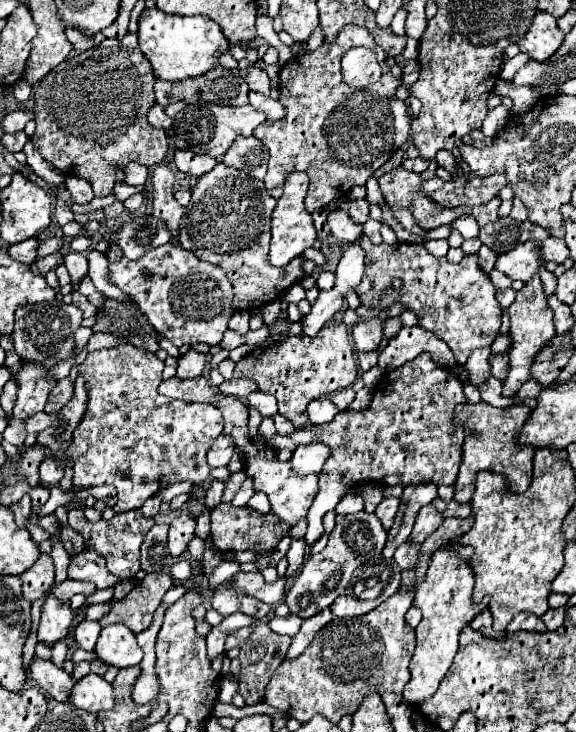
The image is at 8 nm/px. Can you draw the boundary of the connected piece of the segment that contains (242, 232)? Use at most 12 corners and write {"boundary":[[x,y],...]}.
{"boundary":[[223,163],[193,187],[179,243],[225,269],[233,311],[305,277],[269,263],[277,201]]}

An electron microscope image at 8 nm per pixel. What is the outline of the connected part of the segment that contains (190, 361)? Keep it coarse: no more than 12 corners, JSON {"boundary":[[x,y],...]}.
{"boundary":[[189,349],[179,357],[177,377],[199,377],[205,355]]}

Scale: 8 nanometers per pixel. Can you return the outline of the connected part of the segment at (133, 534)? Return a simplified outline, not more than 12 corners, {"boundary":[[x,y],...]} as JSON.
{"boundary":[[69,507],[69,527],[87,537],[121,581],[133,579],[139,547],[155,525],[141,509],[91,523]]}

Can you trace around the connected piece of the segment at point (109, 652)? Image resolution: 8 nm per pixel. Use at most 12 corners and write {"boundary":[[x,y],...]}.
{"boundary":[[107,625],[95,645],[97,659],[133,667],[143,659],[125,625]]}

